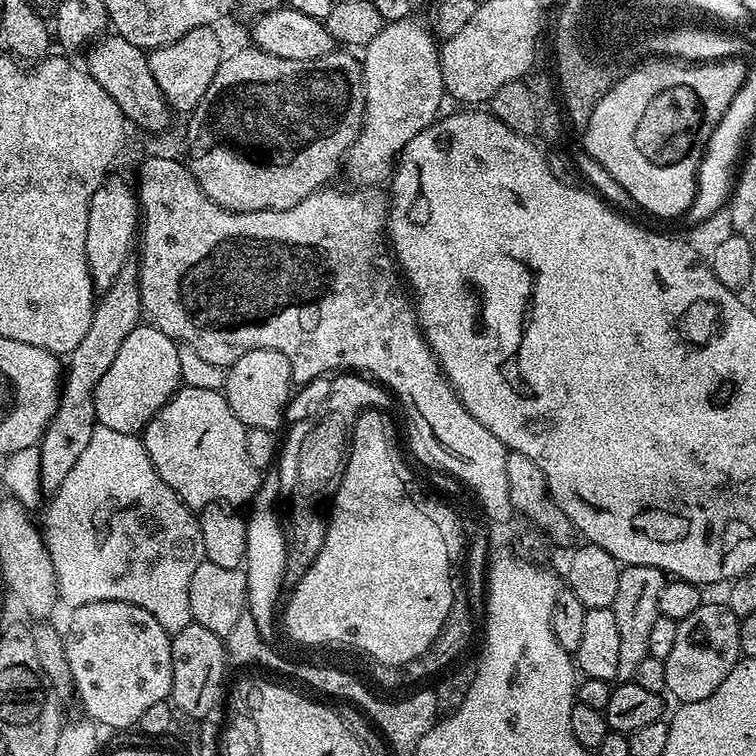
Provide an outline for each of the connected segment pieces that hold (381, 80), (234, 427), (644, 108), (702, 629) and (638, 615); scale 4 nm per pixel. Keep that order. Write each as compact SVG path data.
M416 18L393 20L385 23L384 29L364 45L364 125L356 135L346 157L346 172L356 186L380 186L391 177L404 147L422 130L426 130L441 115L440 103L446 100L443 72L440 65L438 40L427 23L419 24Z
M181 386L162 406L160 413L144 427L142 439L146 454L150 454L150 462L154 462L154 470L158 470L162 482L166 482L166 486L170 486L170 490L174 490L188 508L203 510L211 504L247 505L259 490L262 473L246 454L247 433L244 423L236 417L234 410L230 410L223 391Z
M652 58L639 66L633 67L631 71L625 73L611 89L601 98L590 117L589 124L582 130L584 136L584 148L588 151L588 156L597 164L598 167L604 168L604 172L637 204L640 208L645 208L652 216L680 216L683 217L688 211L688 207L694 202L696 197L696 176L700 172L700 163L704 157L706 146L718 126L722 122L722 114L734 102L734 94L742 86L749 70L747 63L740 58L714 60L711 62L681 62L679 59L671 58Z
M701 602L698 610L694 610L694 614L690 614L690 618L682 618L678 622L678 635L674 646L670 649L670 654L663 660L666 666L666 689L680 704L689 704L690 702L698 702L702 698L710 698L710 694L714 694L714 690L718 690L718 686L722 686L722 682L726 678L726 674L730 674L730 670L734 670L734 666L741 663L742 653L740 651L740 620L730 609L727 603L708 604Z
M654 566L621 567L618 578L618 594L614 598L611 609L618 622L618 674L616 680L628 682L635 677L642 658L648 655L648 635L650 626L654 626L658 610L658 594L662 594L666 583L665 573Z

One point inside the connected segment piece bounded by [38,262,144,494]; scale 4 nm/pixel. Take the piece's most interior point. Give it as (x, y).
(119, 309)

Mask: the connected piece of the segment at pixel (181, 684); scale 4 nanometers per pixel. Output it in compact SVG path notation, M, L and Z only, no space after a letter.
M193 622L172 636L170 700L181 717L205 718L216 704L221 703L220 691L224 688L224 668L226 669L224 641L210 630L206 630L206 626L198 626Z

